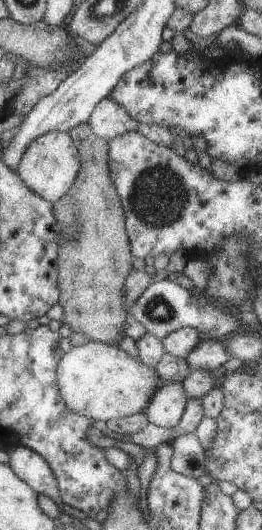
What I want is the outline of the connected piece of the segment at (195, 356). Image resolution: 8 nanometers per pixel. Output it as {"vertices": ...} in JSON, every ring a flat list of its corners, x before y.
{"vertices":[[203,338,203,341,201,340,198,346,185,357,192,370,201,368,211,372,219,370,230,358,232,356,224,350,221,339,210,338]]}

